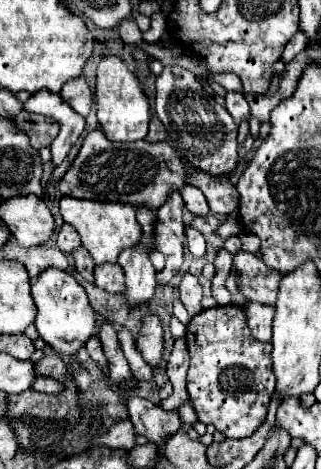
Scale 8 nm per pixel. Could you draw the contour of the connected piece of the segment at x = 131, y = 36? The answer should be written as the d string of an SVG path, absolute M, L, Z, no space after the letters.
M127 18L127 20L123 20L119 24L119 34L121 34L121 40L125 44L141 44L143 42L141 40L141 32L139 32L139 28L137 28L133 18Z

